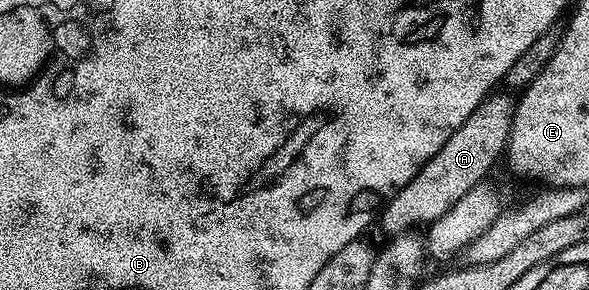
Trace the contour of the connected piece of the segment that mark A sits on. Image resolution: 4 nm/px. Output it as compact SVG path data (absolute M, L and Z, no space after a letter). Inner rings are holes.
M493 92L484 98L482 104L478 104L478 108L466 116L466 124L462 124L462 128L458 128L458 132L454 132L446 144L442 144L435 156L417 172L414 180L410 180L406 188L399 190L390 199L378 218L379 225L384 225L388 236L403 234L422 222L430 224L438 220L450 212L450 208L454 208L454 204L458 204L458 200L462 200L462 196L466 196L474 184L485 181L491 175L488 173L492 165L499 158L501 161L507 151L517 103L515 97L500 93Z

